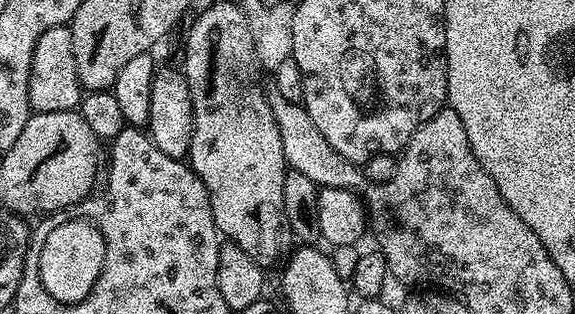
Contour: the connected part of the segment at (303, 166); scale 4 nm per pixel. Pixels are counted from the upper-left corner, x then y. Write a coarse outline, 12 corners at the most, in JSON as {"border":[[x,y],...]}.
{"border":[[268,92],[285,162],[318,189],[360,192],[364,170],[301,103]]}

